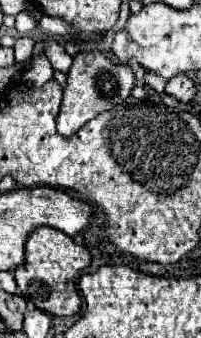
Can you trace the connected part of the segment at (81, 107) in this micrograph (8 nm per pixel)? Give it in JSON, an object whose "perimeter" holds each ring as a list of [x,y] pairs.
{"perimeter":[[[101,51],[75,55],[71,71],[67,73],[67,87],[63,89],[63,103],[61,103],[61,113],[57,117],[57,131],[63,137],[71,137],[73,133],[77,133],[77,129],[81,129],[81,125],[91,121],[99,113],[105,113],[115,105],[121,105],[131,95],[133,87],[135,87],[135,77],[129,65],[113,63]]]}

